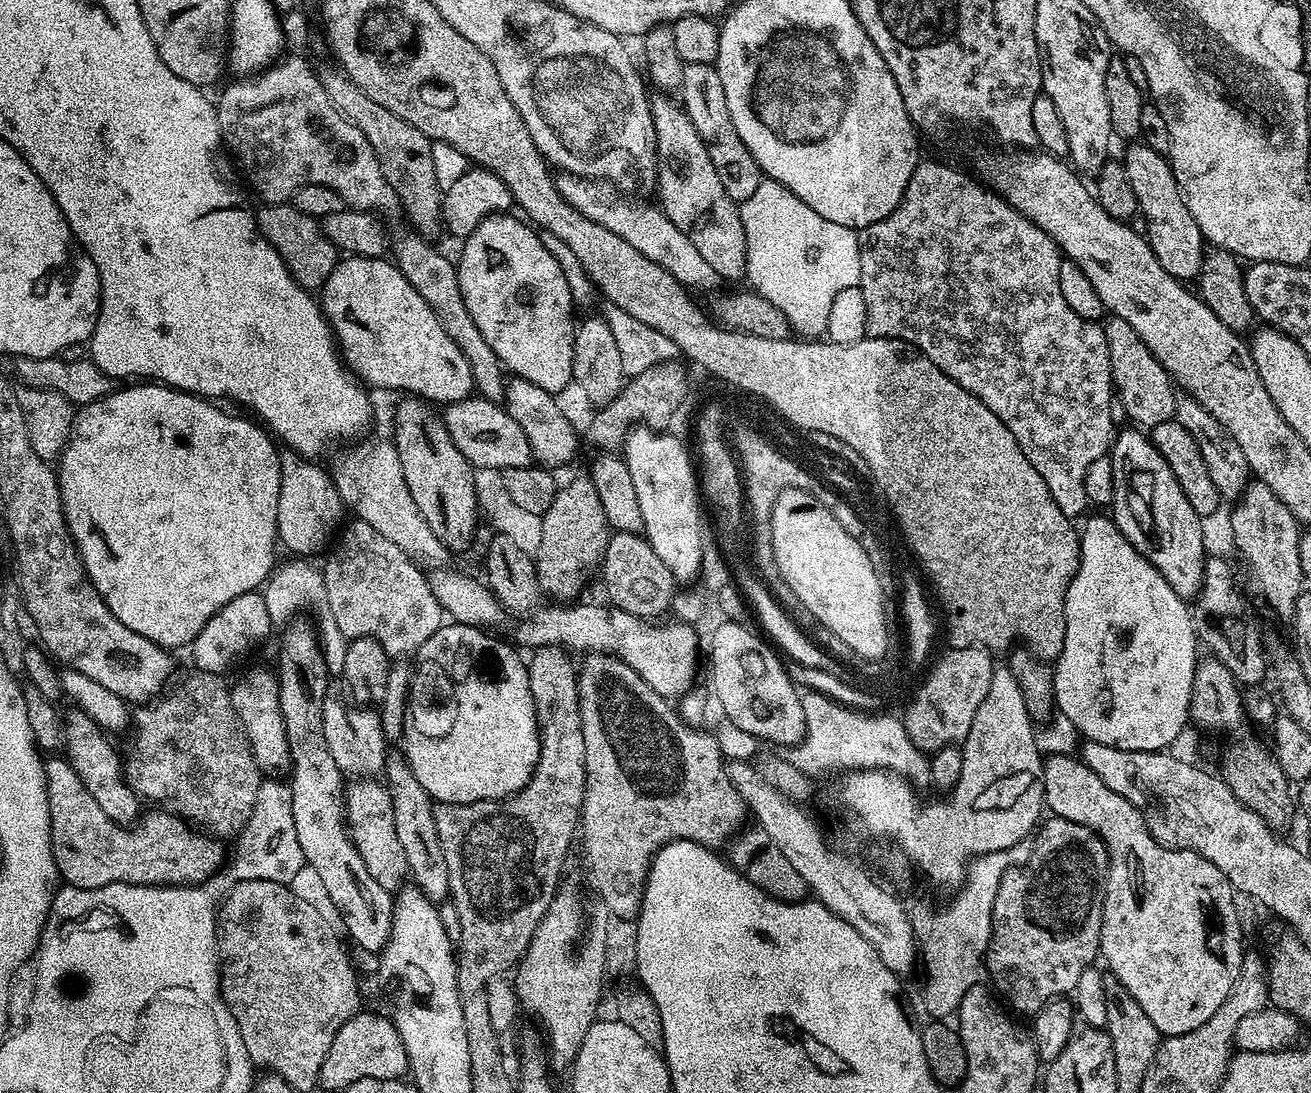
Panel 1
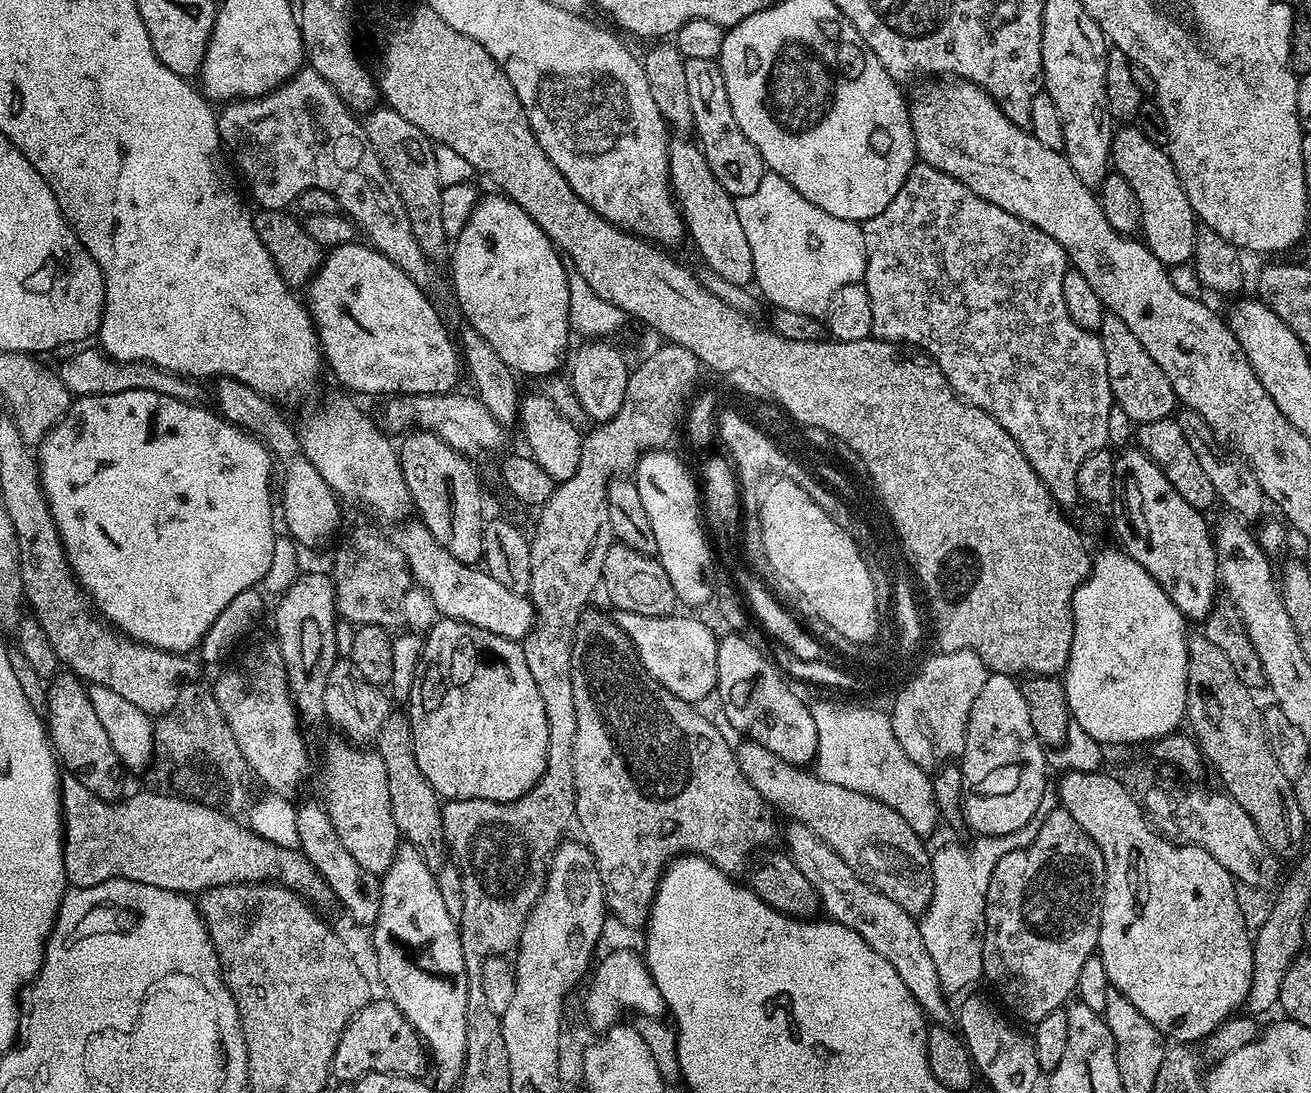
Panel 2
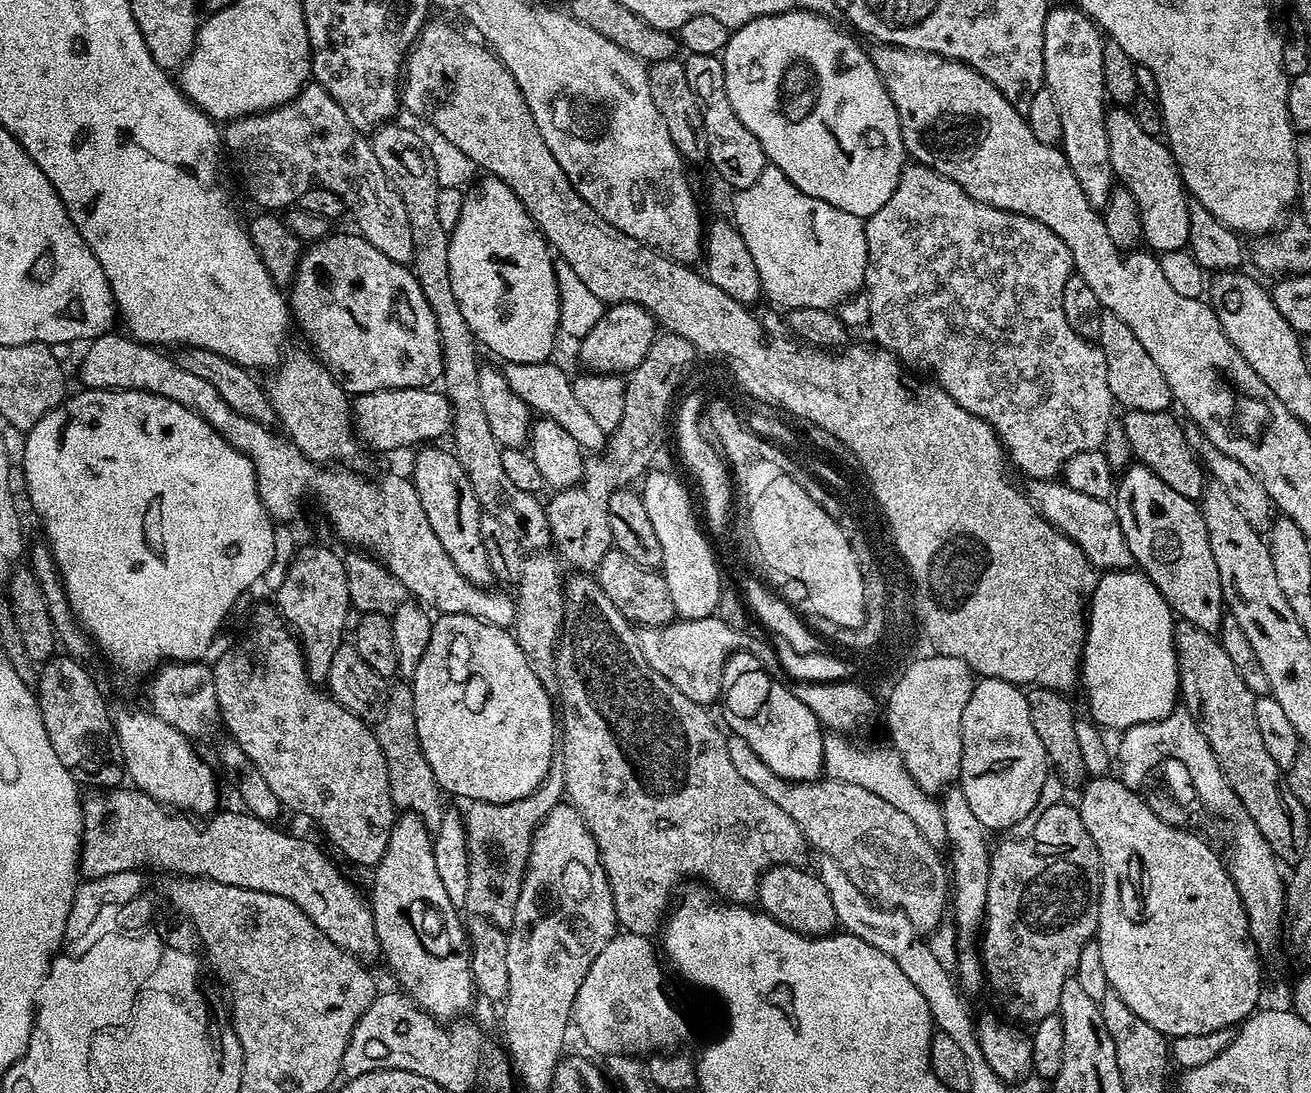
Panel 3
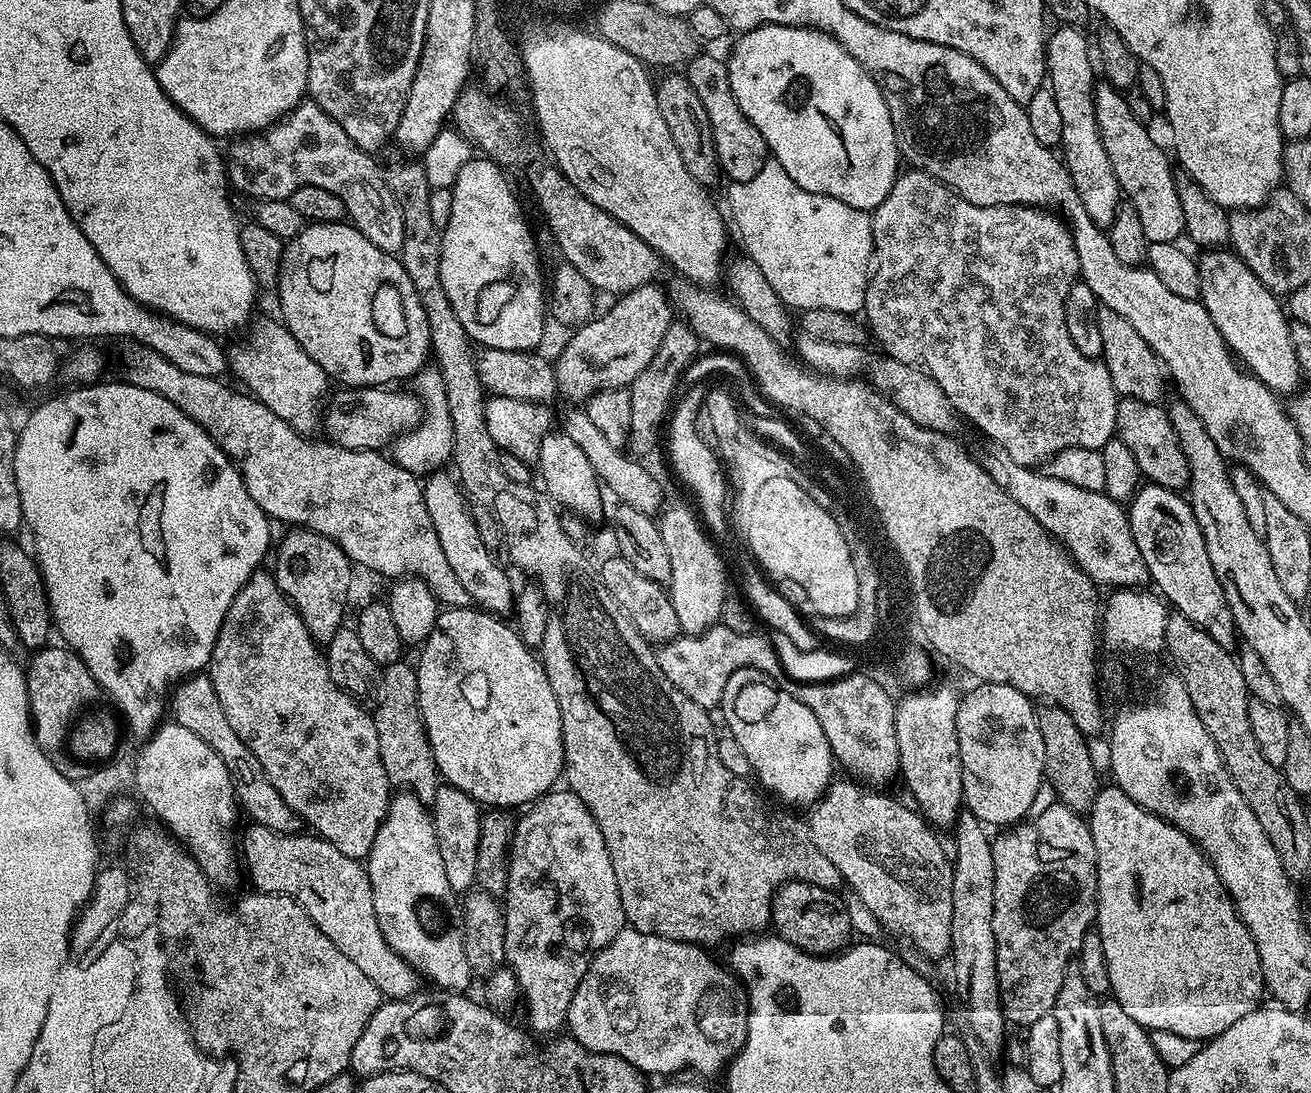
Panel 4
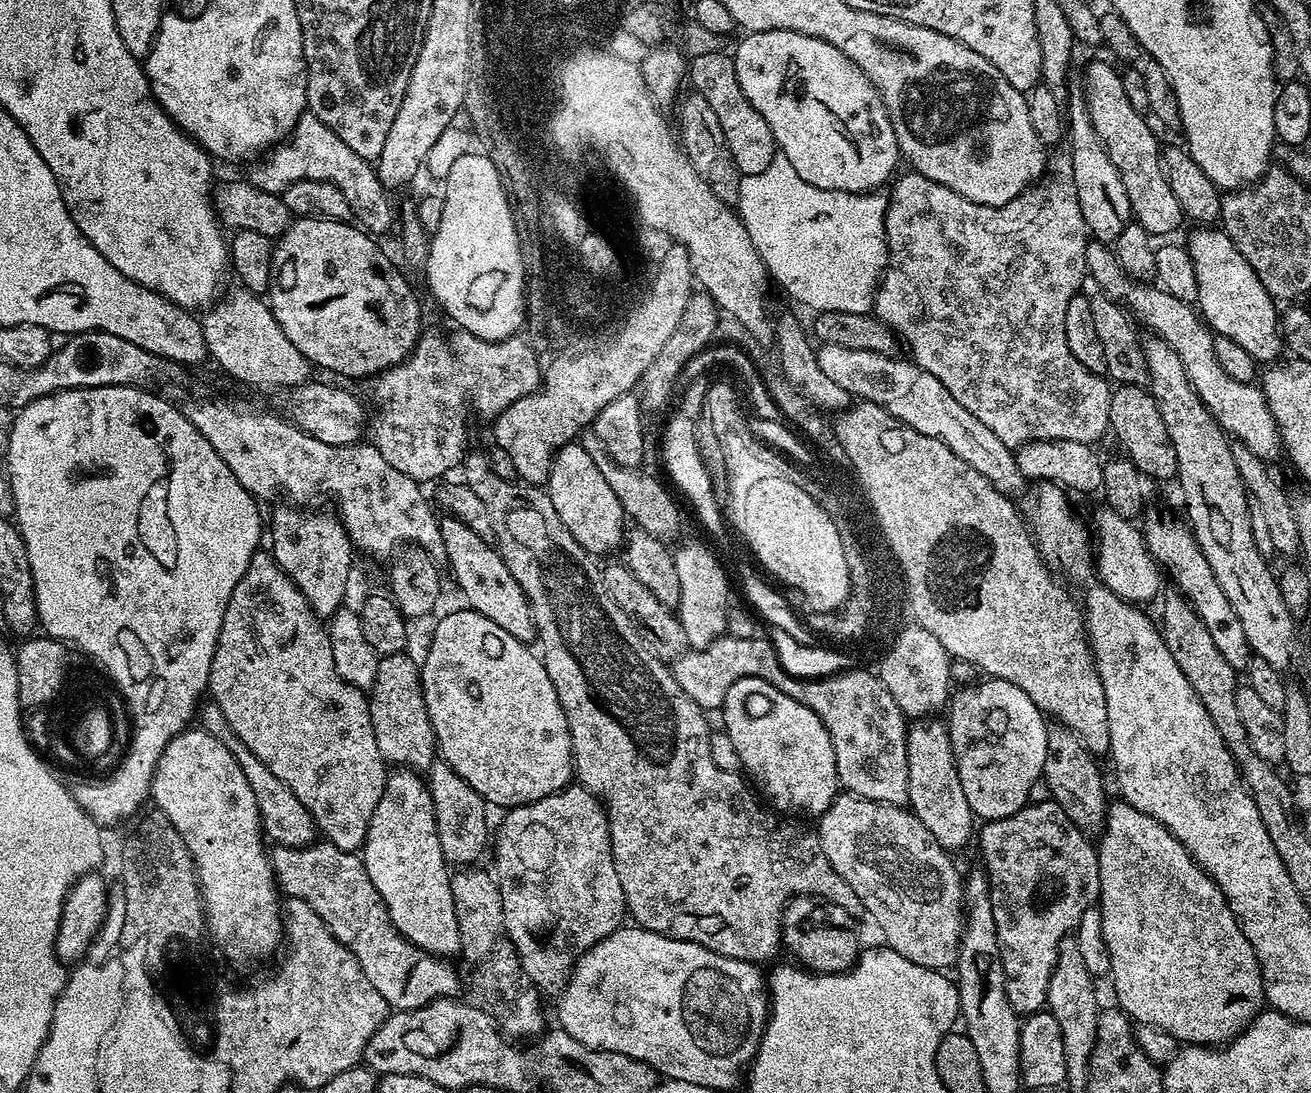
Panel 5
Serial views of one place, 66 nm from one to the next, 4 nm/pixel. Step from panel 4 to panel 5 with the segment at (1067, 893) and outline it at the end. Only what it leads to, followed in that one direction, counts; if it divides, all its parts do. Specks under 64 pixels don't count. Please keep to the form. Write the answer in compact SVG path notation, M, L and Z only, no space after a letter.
M1051 798L1041 801L1040 803L1027 803L1022 810L1018 810L1014 814L1010 814L1006 818L998 818L997 820L987 821L983 825L984 829L979 829L978 840L980 836L980 852L984 855L983 871L988 874L990 882L990 898L994 906L994 926L998 930L998 942L1000 943L1000 957L1002 958L1002 966L1004 967L1004 985L1006 986L1006 998L1010 1002L1010 1006L1018 1014L1031 1014L1039 1012L1047 1005L1048 1002L1048 983L1050 982L1050 974L1054 974L1054 966L1056 959L1060 953L1060 943L1069 939L1070 934L1075 933L1077 926L1080 925L1082 914L1086 914L1086 910L1093 907L1097 903L1100 894L1100 871L1098 870L1098 851L1097 845L1092 844L1087 835L1076 828L1074 822L1070 820Z

